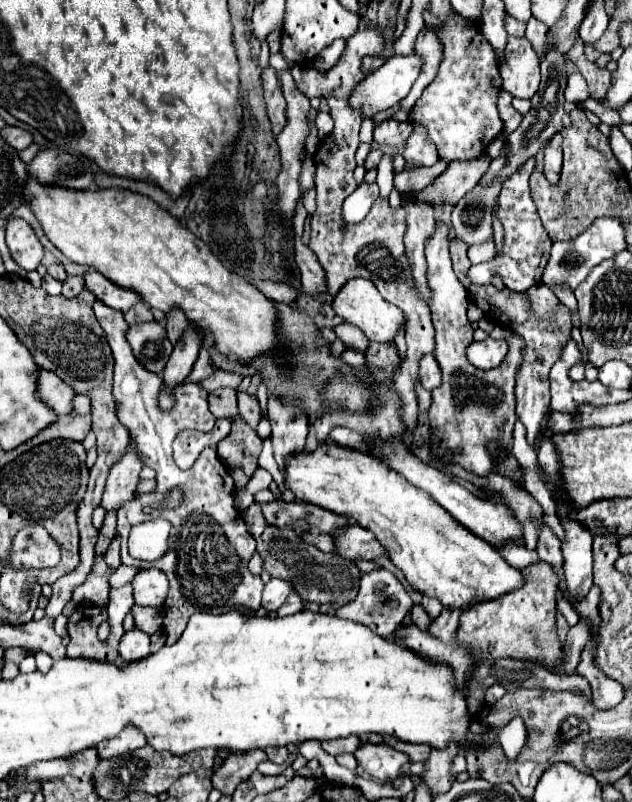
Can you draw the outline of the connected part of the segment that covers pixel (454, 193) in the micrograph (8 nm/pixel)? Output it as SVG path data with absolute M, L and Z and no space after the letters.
M483 153L483 157L475 157L475 161L453 161L449 169L423 191L419 191L417 197L431 205L441 201L455 205L465 193L469 193L479 183L479 179L489 169L489 163L491 157L487 153Z

